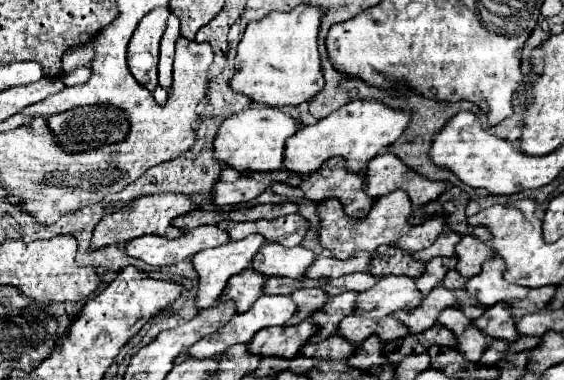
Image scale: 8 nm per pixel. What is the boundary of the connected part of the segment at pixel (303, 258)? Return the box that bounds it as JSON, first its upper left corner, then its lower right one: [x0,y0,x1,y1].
[251,243,315,279]

